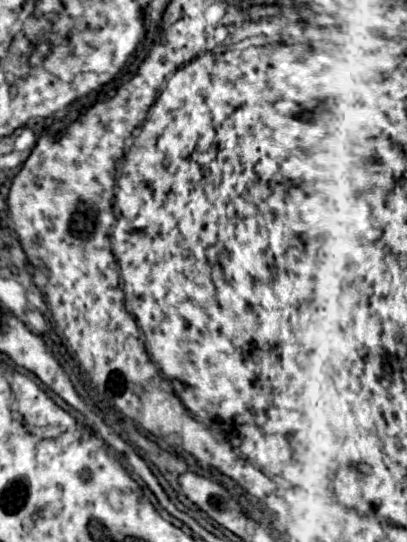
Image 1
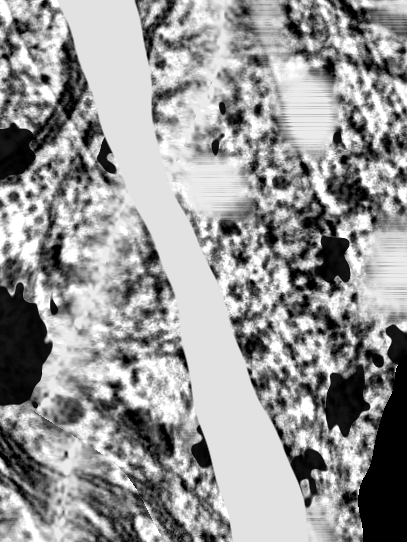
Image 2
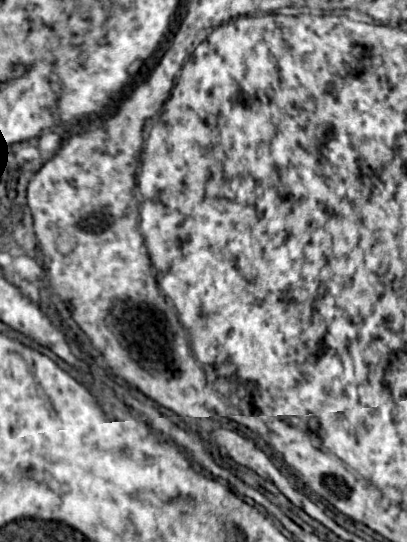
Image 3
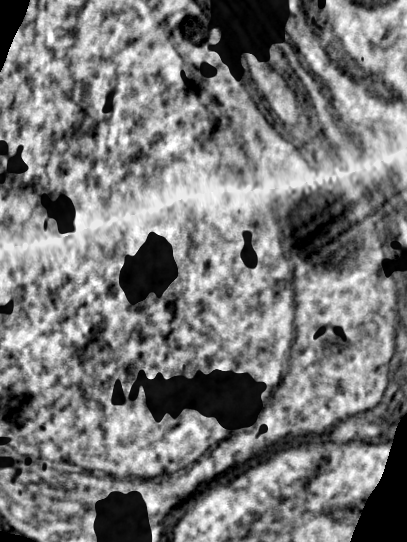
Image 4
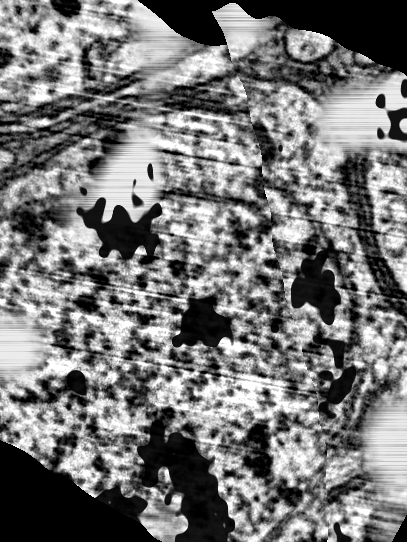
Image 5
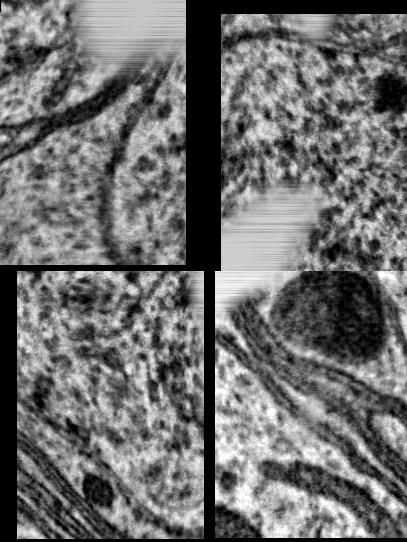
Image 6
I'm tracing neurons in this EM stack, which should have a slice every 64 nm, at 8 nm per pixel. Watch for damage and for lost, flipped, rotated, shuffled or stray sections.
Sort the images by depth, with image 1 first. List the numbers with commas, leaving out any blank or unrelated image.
1, 5, 2, 3, 4, 6

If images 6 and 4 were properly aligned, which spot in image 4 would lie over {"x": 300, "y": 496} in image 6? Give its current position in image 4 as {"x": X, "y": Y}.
{"x": 394, "y": 74}

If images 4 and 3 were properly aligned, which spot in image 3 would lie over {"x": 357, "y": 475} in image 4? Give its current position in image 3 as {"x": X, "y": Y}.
{"x": 18, "y": 112}

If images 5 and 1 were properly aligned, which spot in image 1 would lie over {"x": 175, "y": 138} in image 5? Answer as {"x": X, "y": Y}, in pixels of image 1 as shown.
{"x": 89, "y": 334}

